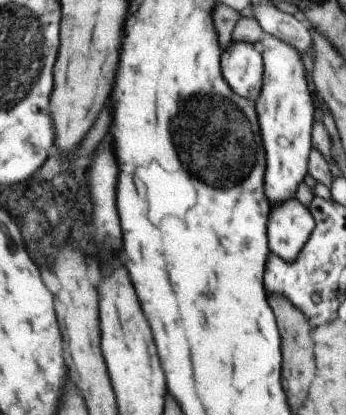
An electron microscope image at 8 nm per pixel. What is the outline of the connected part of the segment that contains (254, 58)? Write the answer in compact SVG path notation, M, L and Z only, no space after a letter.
M230 41L227 48L221 51L220 66L221 74L232 91L252 103L260 93L260 79L264 79L264 59L257 45L252 42Z

